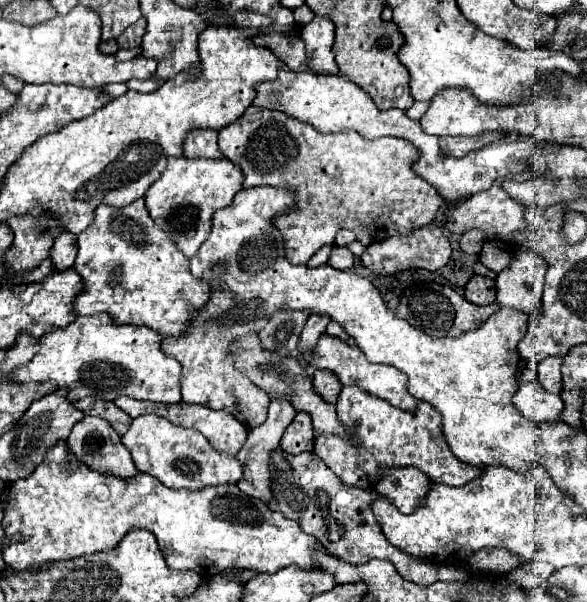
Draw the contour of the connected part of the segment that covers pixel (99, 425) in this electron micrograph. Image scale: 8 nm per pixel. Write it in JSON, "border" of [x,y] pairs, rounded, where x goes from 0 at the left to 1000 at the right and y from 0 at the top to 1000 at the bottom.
{"border":[[[145,691],[138,701],[131,701],[114,728],[114,738],[121,744],[121,751],[141,764],[152,777],[165,777],[175,787],[193,787],[203,794],[223,794],[233,787],[233,777],[227,774],[223,754],[213,748],[213,741],[206,738],[206,728],[196,721],[196,714],[189,711],[189,704],[182,704],[182,698],[165,694],[165,691]]]}

